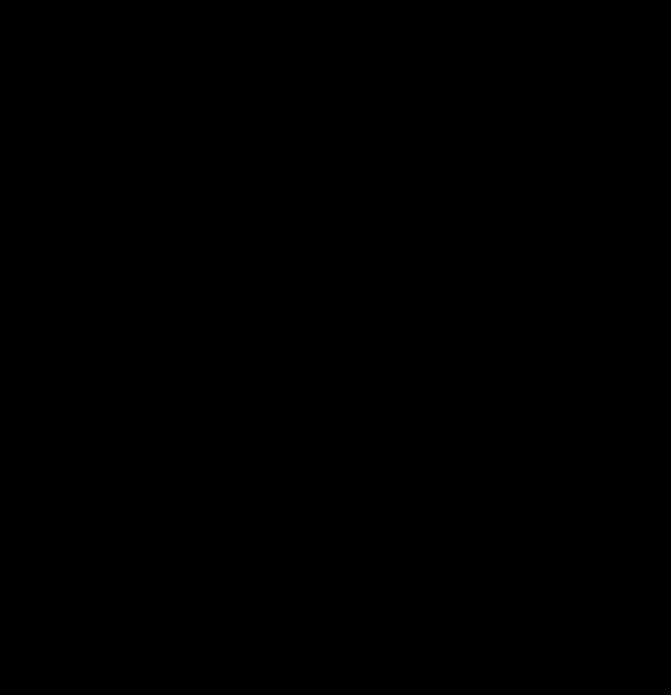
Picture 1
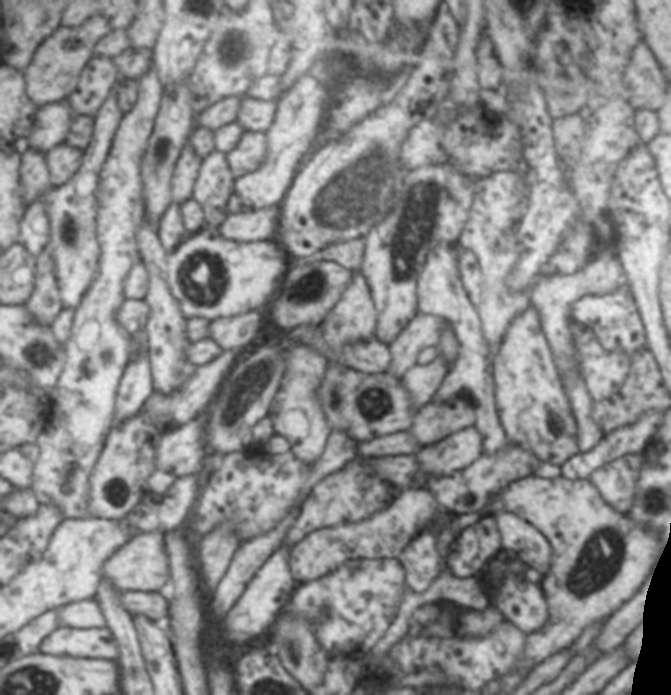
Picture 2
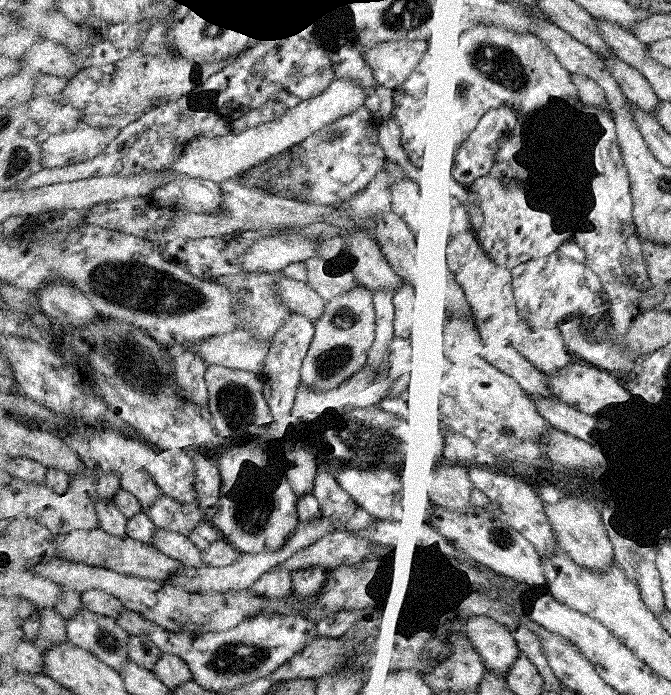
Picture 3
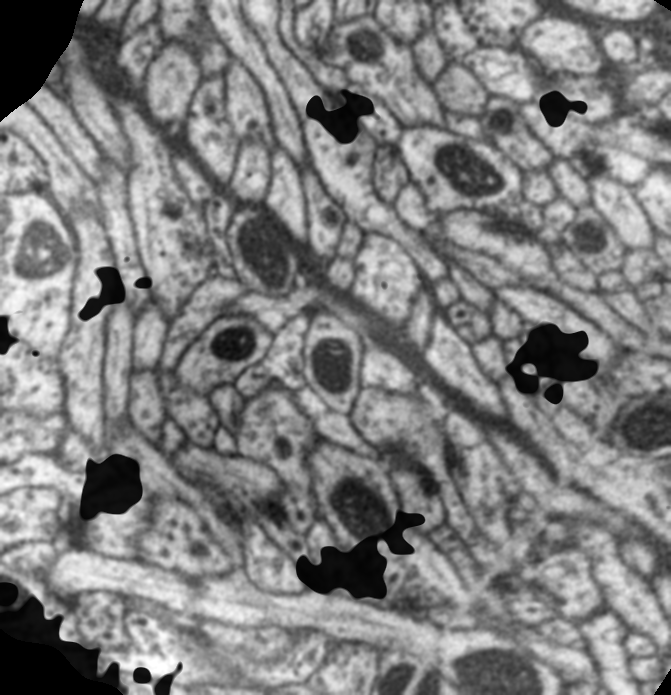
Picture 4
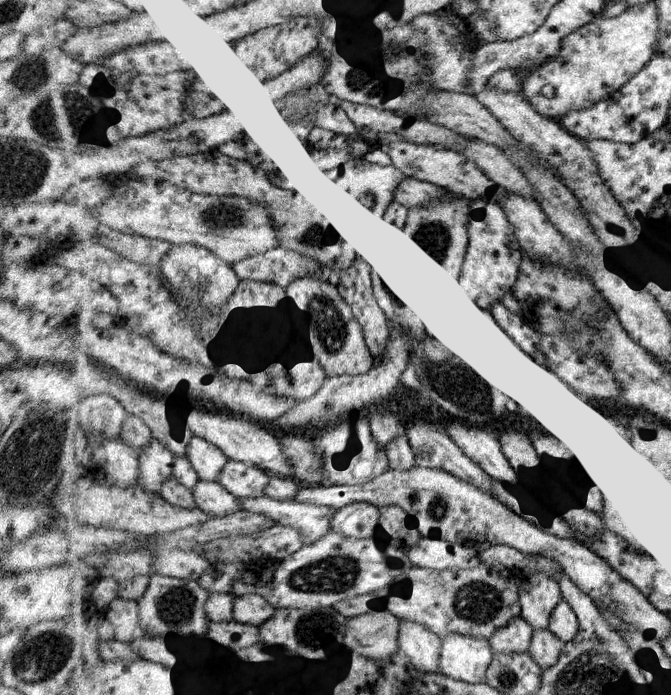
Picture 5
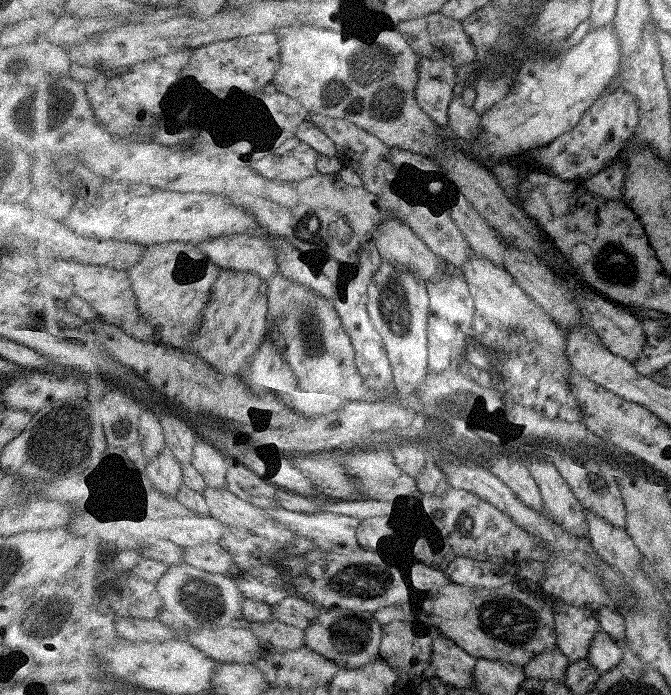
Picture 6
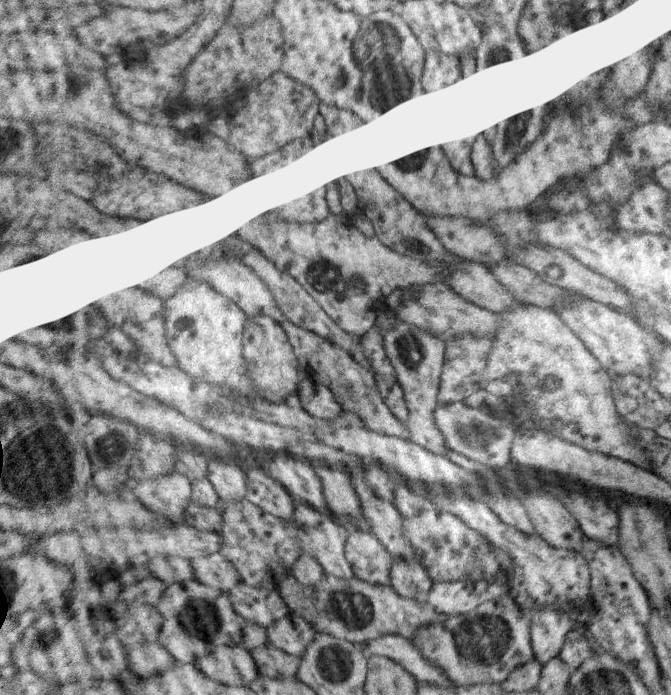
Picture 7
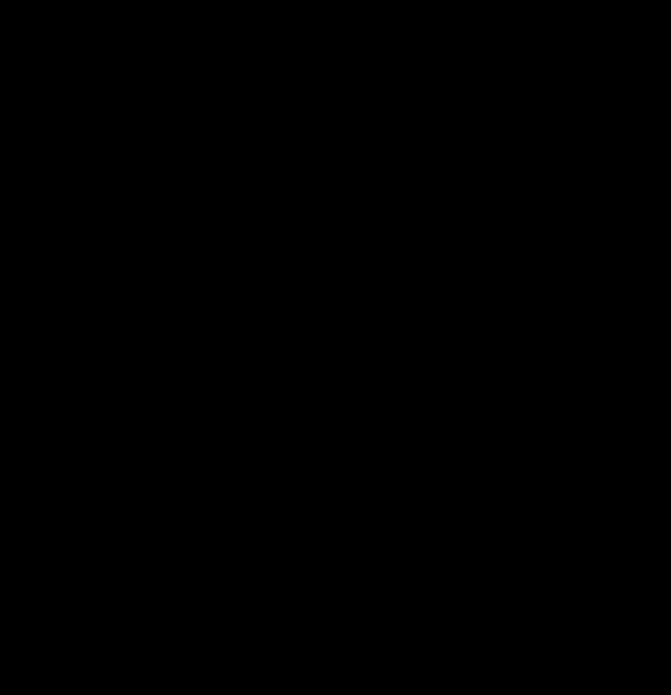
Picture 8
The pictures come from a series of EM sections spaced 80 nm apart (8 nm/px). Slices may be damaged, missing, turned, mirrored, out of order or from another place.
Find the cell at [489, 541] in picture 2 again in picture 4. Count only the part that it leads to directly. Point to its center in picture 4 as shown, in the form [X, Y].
[9, 373]

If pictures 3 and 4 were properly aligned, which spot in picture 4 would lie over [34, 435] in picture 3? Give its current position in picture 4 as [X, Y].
[544, 453]

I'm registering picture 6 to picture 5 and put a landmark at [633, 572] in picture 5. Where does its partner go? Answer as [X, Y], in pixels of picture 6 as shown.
[668, 597]

